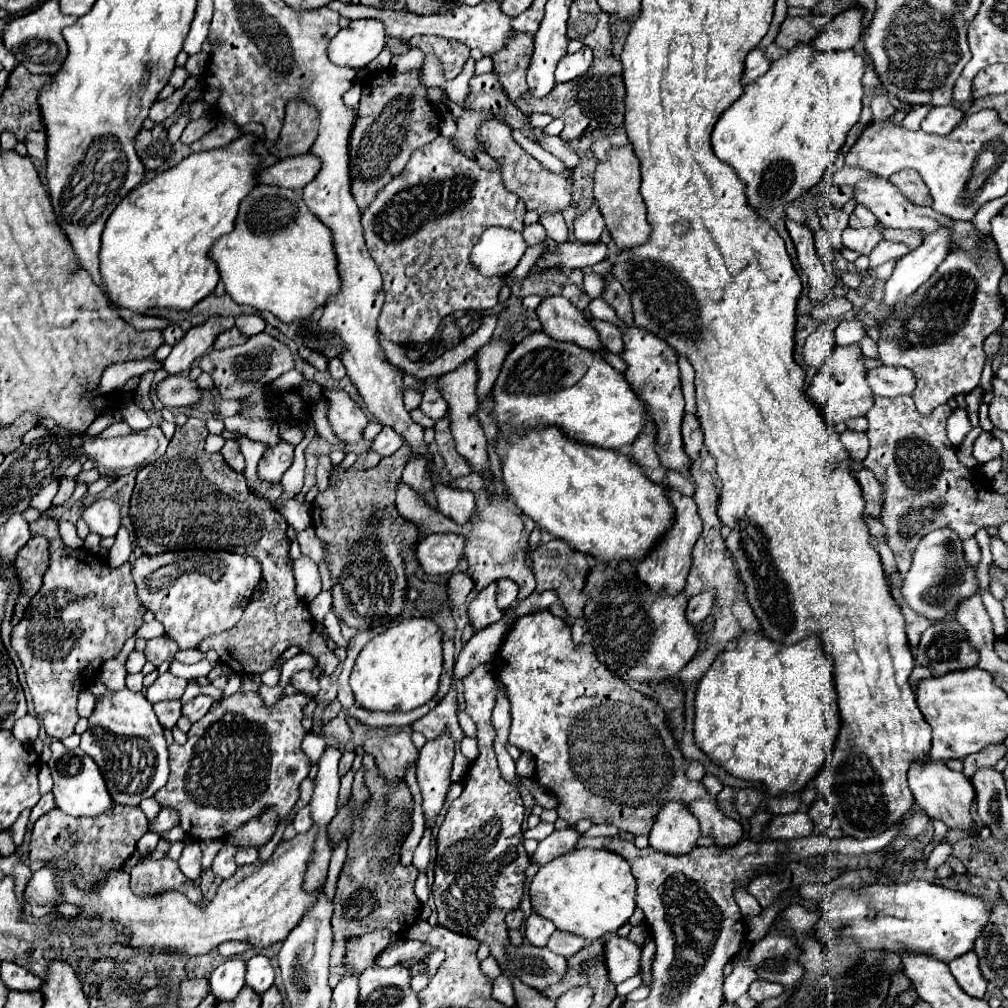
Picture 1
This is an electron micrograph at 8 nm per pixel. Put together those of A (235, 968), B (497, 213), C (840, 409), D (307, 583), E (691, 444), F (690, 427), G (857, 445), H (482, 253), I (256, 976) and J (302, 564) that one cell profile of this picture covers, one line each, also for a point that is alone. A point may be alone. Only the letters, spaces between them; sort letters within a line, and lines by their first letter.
A
B
C
D J
E F
G
H
I

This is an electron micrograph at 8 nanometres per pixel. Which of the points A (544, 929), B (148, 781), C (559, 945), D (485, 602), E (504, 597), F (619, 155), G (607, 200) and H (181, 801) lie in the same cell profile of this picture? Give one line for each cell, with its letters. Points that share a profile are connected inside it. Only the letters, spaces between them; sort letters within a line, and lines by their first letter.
A
B
C
D
E
F G
H

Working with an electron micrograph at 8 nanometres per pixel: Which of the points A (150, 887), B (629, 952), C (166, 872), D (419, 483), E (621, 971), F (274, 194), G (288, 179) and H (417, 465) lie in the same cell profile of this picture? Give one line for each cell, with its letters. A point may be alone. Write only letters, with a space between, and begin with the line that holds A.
A C
B E
D H
F
G

